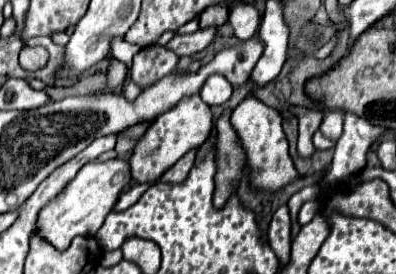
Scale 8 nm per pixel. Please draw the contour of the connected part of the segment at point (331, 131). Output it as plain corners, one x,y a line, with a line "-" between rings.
340,110
328,111
319,130
328,138
338,140
343,133
344,113

